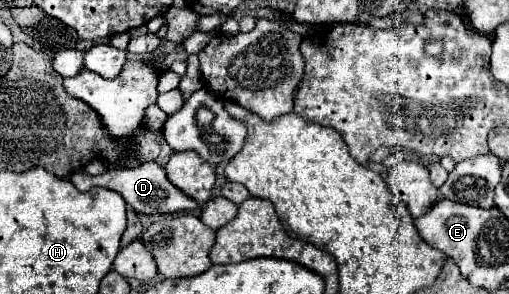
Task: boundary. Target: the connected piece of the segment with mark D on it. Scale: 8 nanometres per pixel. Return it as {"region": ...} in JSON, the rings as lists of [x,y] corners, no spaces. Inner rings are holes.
{"region":[[[141,163],[139,167],[117,167],[117,169],[107,169],[103,175],[91,177],[85,171],[77,171],[71,177],[71,183],[79,189],[79,191],[89,191],[93,187],[107,187],[117,191],[137,213],[175,213],[175,211],[193,211],[199,205],[195,201],[191,201],[187,195],[179,193],[179,189],[175,189],[165,175],[165,169],[157,163]]]}

